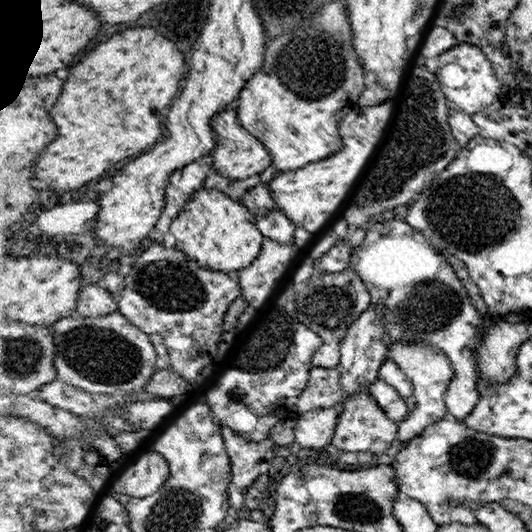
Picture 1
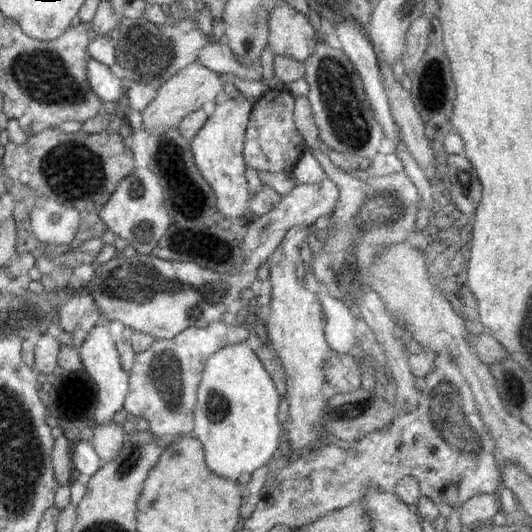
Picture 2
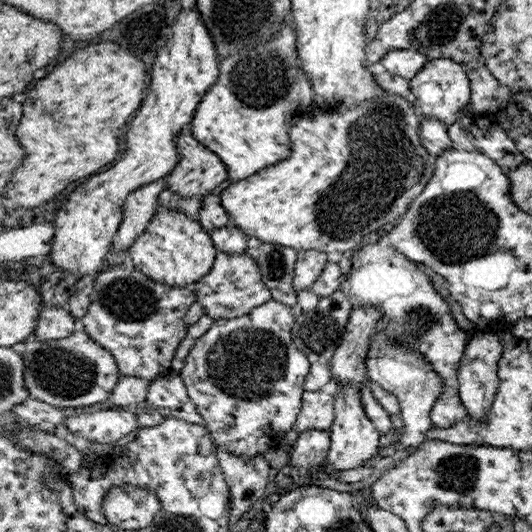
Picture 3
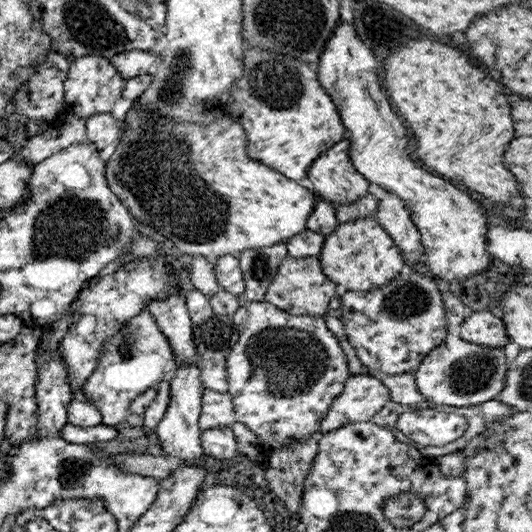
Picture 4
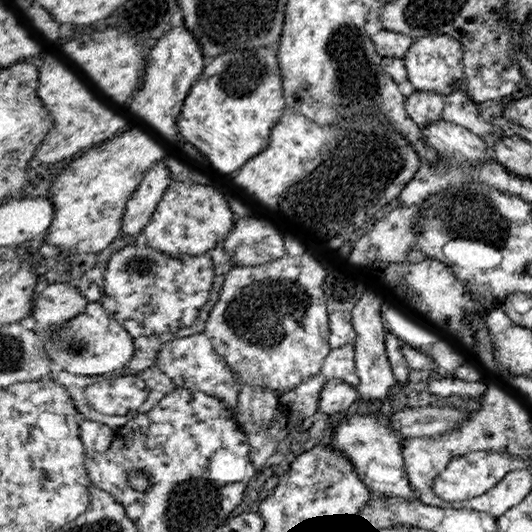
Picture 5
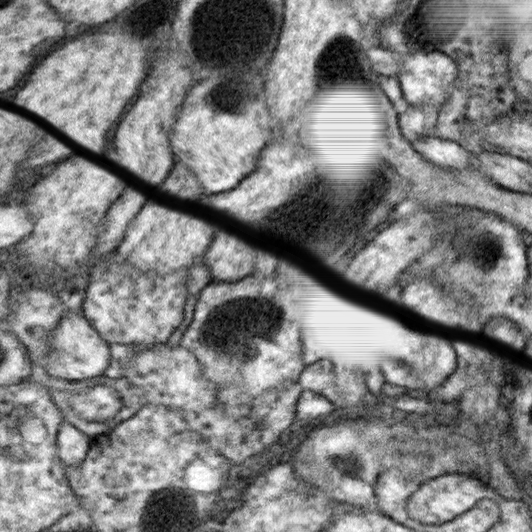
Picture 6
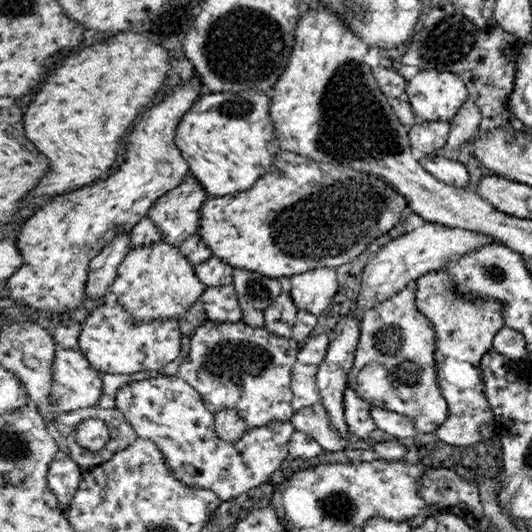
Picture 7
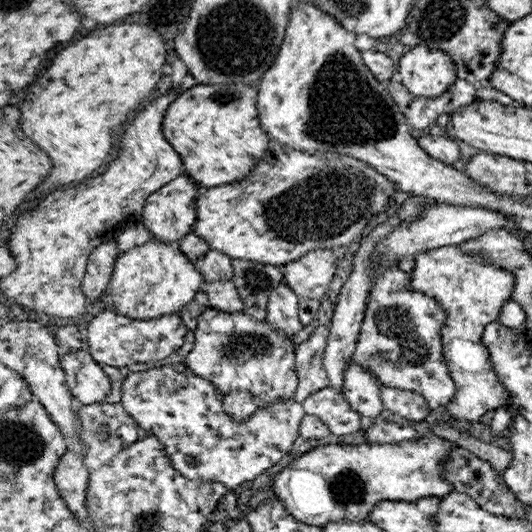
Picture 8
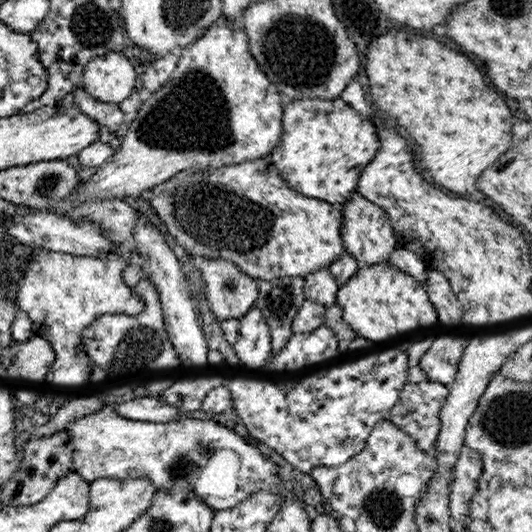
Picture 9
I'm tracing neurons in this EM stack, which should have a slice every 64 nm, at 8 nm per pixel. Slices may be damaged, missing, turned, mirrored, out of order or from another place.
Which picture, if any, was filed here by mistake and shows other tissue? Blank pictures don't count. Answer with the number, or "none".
2

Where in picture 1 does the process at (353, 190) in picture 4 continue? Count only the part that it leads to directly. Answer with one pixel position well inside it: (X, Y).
(241, 155)

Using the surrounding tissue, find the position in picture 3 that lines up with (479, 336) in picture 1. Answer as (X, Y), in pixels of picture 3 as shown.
(459, 349)

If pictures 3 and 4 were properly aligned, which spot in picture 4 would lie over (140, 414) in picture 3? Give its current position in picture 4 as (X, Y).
(391, 414)

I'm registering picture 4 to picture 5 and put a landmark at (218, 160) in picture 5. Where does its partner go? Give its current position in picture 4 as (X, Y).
(305, 167)

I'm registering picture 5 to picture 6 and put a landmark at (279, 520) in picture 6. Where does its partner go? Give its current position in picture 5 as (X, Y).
(303, 508)

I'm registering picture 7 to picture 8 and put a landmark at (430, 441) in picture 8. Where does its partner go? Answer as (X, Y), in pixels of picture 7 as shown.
(420, 461)

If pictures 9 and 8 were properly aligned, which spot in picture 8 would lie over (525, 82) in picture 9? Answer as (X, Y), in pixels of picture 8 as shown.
(8, 68)

